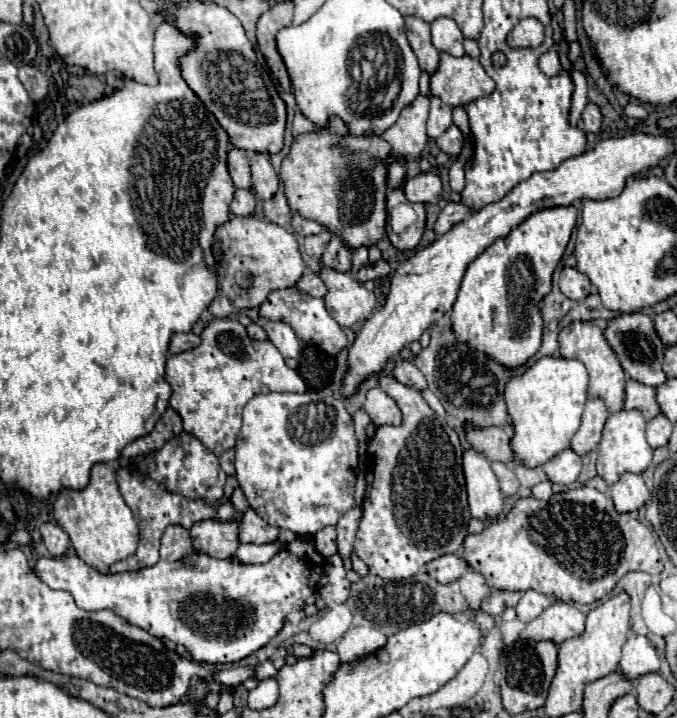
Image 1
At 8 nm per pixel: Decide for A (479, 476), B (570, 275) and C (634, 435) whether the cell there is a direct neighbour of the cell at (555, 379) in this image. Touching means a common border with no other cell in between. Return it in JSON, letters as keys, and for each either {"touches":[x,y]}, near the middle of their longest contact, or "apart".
{"A":"apart","B":"apart","C":"apart"}

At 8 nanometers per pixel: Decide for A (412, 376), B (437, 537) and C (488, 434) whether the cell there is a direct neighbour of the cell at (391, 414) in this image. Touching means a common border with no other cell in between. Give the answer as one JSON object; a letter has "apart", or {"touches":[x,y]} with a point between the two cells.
{"A":"apart","B":{"touches":[397,407]},"C":"apart"}

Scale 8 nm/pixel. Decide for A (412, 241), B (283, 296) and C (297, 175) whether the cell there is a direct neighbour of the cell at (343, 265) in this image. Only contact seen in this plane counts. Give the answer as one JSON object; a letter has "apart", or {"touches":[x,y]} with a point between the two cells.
{"A":"apart","B":"apart","C":{"touches":[344,241]}}

